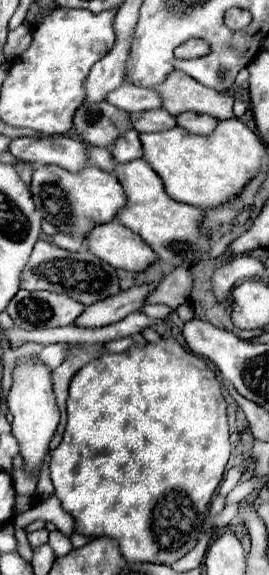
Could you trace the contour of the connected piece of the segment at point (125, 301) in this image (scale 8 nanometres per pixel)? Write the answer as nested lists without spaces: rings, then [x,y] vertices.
[[[143,284],[143,286],[133,286],[127,292],[121,292],[117,296],[111,296],[107,300],[101,300],[99,304],[87,306],[83,310],[83,314],[75,320],[75,326],[81,328],[101,328],[101,326],[109,326],[115,324],[119,320],[123,320],[127,314],[137,312],[147,294],[155,288],[155,284]]]

